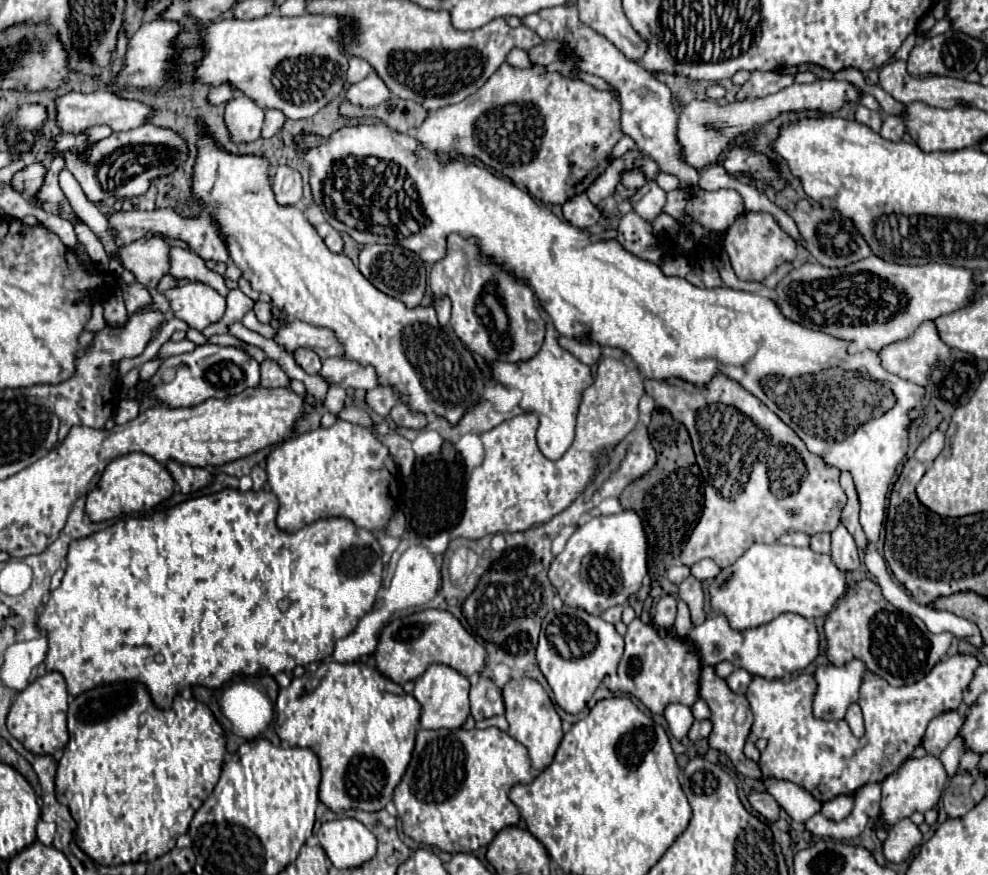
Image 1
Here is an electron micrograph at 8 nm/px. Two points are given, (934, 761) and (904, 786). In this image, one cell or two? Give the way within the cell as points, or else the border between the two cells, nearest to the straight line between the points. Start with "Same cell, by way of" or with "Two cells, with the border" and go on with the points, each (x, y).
Same cell, by way of (920, 764)

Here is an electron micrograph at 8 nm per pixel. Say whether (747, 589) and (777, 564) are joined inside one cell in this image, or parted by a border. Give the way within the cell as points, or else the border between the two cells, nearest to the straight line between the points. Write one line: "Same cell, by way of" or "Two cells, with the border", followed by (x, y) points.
Same cell, by way of (752, 592)

